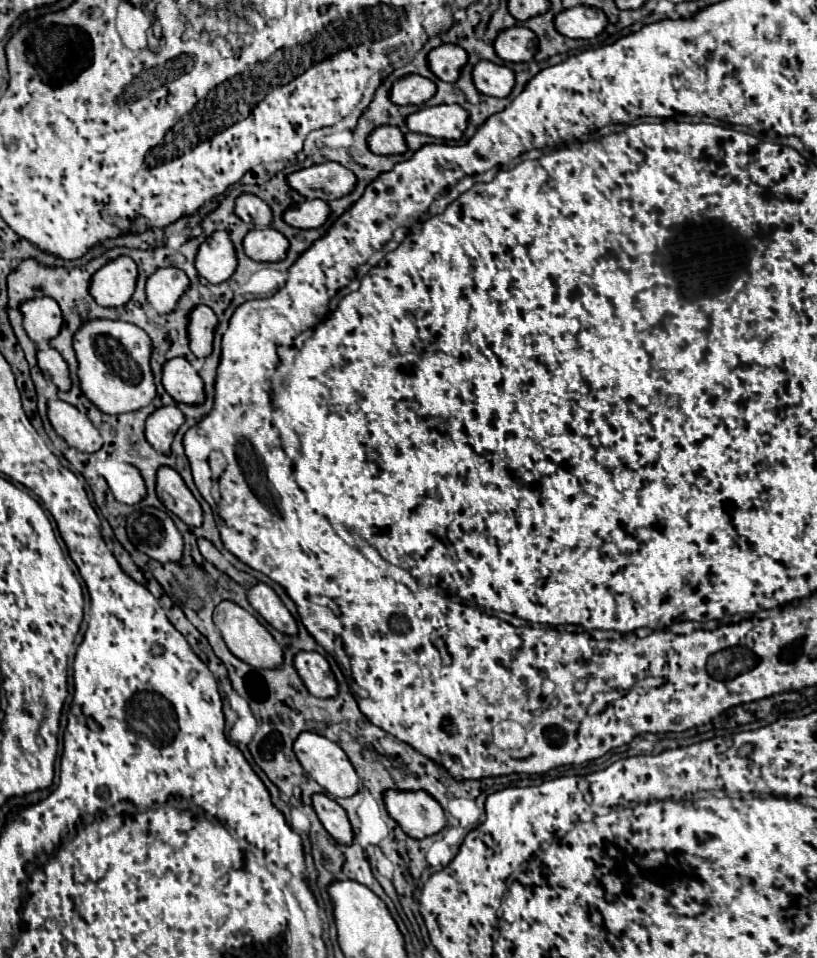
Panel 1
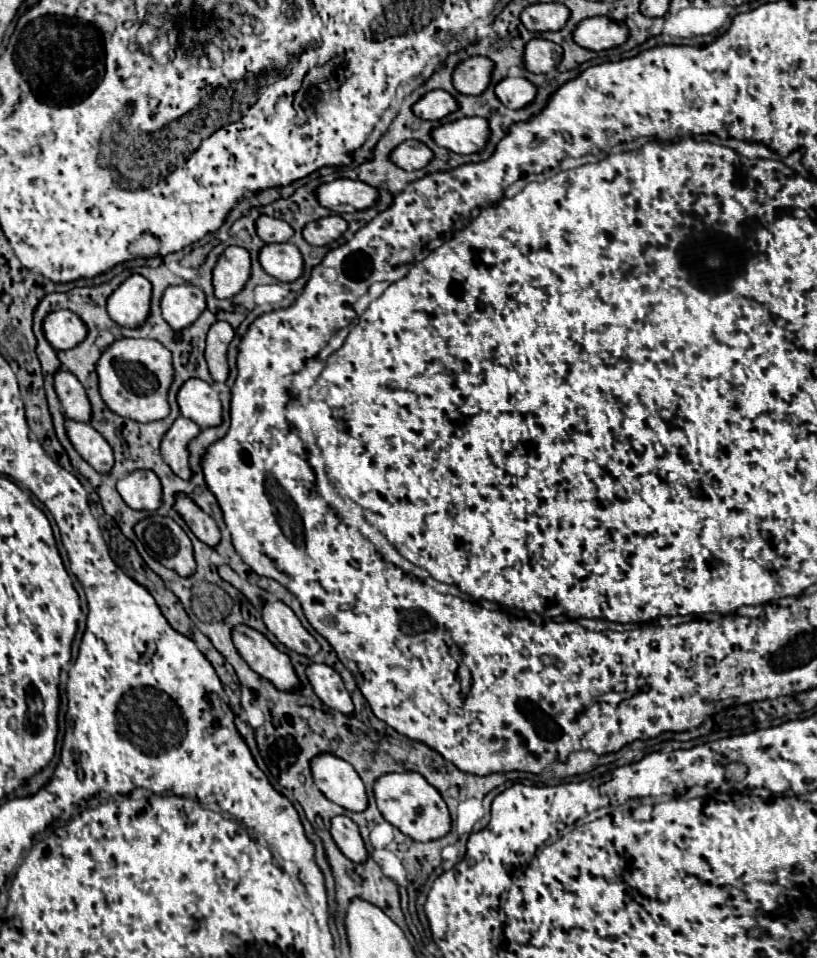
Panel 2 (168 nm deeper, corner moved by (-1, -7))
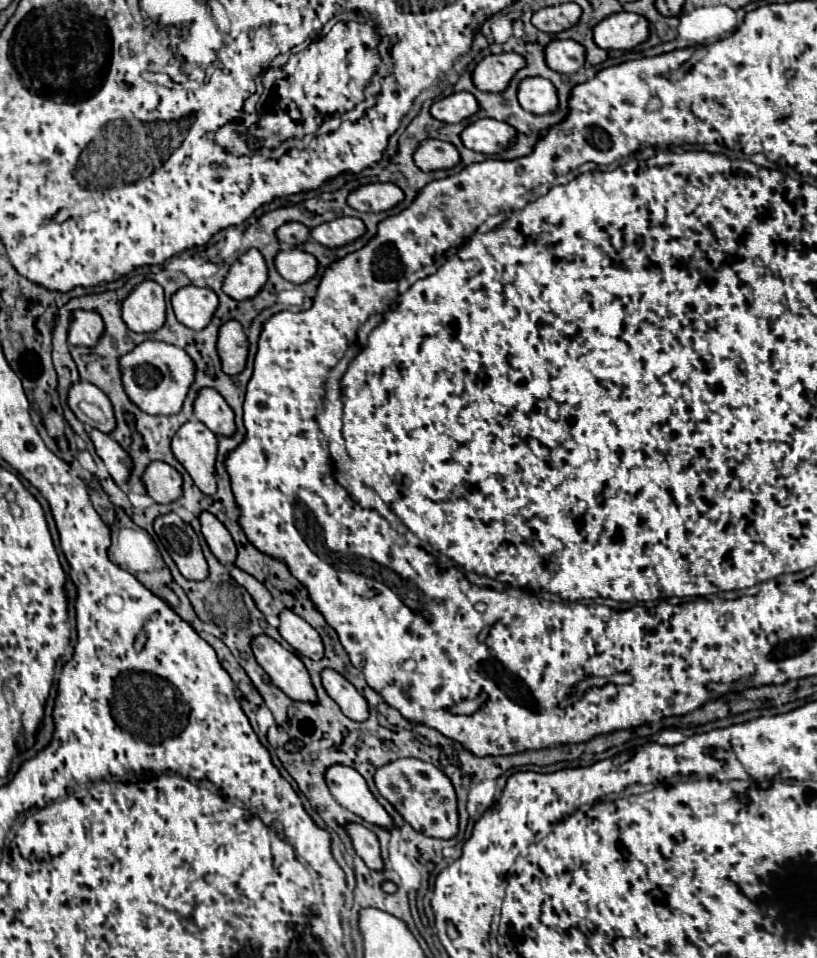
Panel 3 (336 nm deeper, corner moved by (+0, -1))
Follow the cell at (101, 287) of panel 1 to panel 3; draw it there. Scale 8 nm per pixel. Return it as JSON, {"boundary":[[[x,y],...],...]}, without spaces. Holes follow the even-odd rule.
{"boundary":[[[144,280],[122,302],[122,318],[134,332],[154,332],[166,322],[164,288],[154,280]]]}

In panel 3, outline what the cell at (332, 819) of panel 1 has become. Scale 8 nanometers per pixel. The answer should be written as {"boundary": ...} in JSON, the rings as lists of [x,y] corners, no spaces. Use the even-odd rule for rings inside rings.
{"boundary":[[[346,824],[346,830],[352,838],[352,844],[354,844],[358,856],[366,862],[366,866],[370,870],[382,870],[384,860],[380,854],[380,842],[378,842],[376,834],[360,824]]]}

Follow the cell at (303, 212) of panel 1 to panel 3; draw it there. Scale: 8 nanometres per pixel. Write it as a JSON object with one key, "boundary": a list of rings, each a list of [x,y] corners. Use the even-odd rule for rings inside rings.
{"boundary":[[[336,218],[332,222],[326,222],[318,228],[314,228],[312,238],[320,244],[324,244],[326,248],[340,248],[346,246],[354,240],[358,240],[360,236],[366,234],[366,226],[360,218]]]}

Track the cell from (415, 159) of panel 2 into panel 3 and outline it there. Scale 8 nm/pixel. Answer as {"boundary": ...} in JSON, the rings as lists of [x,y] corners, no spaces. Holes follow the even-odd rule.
{"boundary":[[[424,140],[414,152],[414,162],[424,172],[450,170],[460,164],[460,154],[454,144],[442,140]]]}

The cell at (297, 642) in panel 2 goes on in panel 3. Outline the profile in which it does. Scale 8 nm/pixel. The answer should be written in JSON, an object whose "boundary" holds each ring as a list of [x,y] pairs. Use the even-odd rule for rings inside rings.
{"boundary":[[[282,610],[280,614],[280,634],[282,638],[300,654],[312,658],[312,660],[322,660],[324,656],[324,644],[320,634],[300,616],[296,616],[290,610]]]}

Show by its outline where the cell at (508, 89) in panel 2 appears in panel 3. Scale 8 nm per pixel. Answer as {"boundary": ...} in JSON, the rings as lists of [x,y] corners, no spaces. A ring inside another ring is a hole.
{"boundary":[[[526,78],[518,88],[520,106],[532,114],[552,114],[558,110],[558,90],[546,78]]]}

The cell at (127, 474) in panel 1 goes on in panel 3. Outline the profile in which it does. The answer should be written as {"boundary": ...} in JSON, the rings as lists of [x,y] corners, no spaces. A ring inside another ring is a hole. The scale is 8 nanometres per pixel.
{"boundary":[[[152,462],[144,472],[144,482],[158,504],[176,502],[182,496],[182,474],[166,462]]]}

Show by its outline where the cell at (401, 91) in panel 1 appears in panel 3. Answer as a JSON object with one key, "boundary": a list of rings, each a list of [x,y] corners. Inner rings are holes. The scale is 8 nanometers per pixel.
{"boundary":[[[458,92],[448,98],[442,98],[432,104],[432,116],[436,120],[448,122],[448,124],[458,124],[470,116],[474,116],[480,110],[478,100],[470,92]]]}

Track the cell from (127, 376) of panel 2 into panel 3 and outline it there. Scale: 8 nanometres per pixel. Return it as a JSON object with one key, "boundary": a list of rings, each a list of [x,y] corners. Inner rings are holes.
{"boundary":[[[146,340],[138,344],[130,354],[122,356],[122,382],[130,400],[148,414],[172,416],[182,410],[184,398],[194,382],[194,360],[182,350],[166,342]]]}

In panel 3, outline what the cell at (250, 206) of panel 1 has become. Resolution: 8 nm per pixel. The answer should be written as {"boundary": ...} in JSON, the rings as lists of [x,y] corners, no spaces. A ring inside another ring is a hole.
{"boundary":[[[288,222],[276,230],[276,236],[280,242],[286,242],[290,246],[302,246],[310,240],[310,230],[300,222]]]}

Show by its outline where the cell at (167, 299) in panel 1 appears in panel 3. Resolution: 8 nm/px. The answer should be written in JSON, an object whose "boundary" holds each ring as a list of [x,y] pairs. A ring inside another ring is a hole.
{"boundary":[[[186,286],[172,296],[172,306],[176,318],[184,326],[192,330],[204,330],[210,324],[214,310],[218,308],[218,296],[210,288]]]}

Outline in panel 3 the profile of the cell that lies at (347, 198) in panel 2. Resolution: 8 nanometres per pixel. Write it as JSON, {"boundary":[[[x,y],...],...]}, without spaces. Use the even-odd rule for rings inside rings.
{"boundary":[[[366,184],[348,196],[348,204],[358,212],[384,212],[404,200],[396,184]]]}

